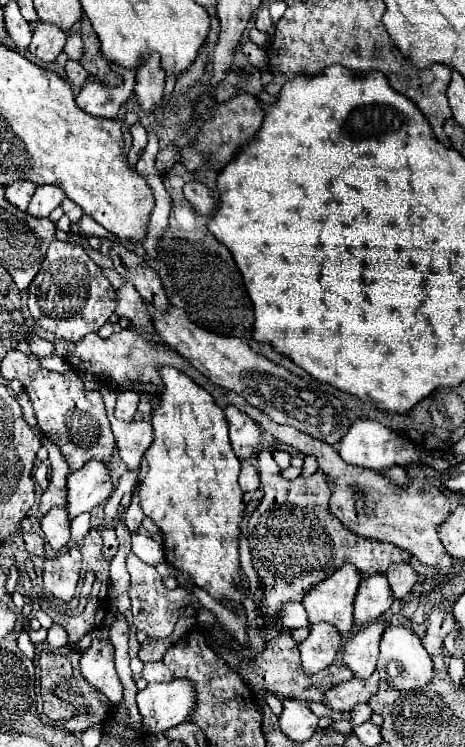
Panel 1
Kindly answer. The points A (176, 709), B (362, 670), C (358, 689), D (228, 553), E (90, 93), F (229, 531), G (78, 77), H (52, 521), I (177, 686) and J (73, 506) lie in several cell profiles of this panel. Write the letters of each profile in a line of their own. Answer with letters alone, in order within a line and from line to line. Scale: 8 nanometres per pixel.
A I
B
C
D F
E
G
H
J

